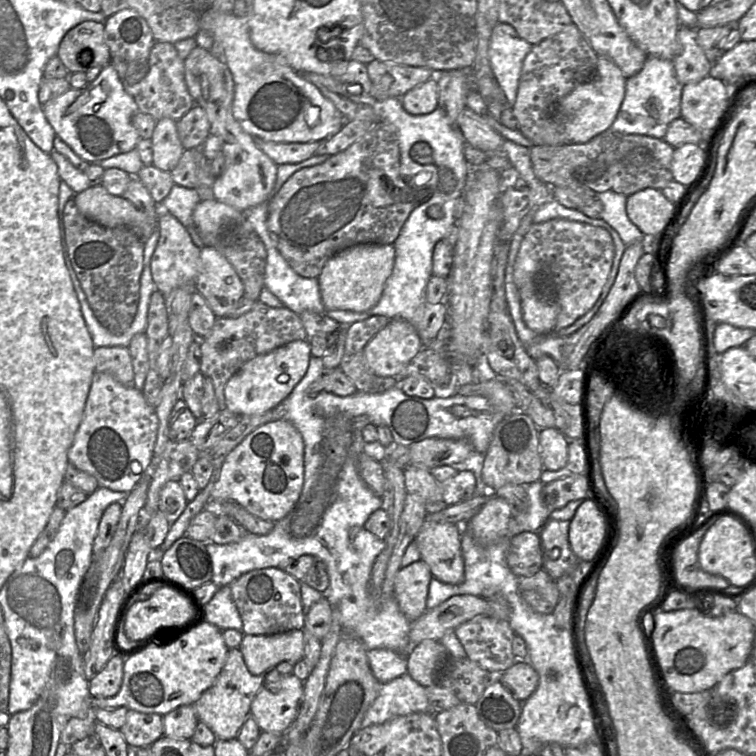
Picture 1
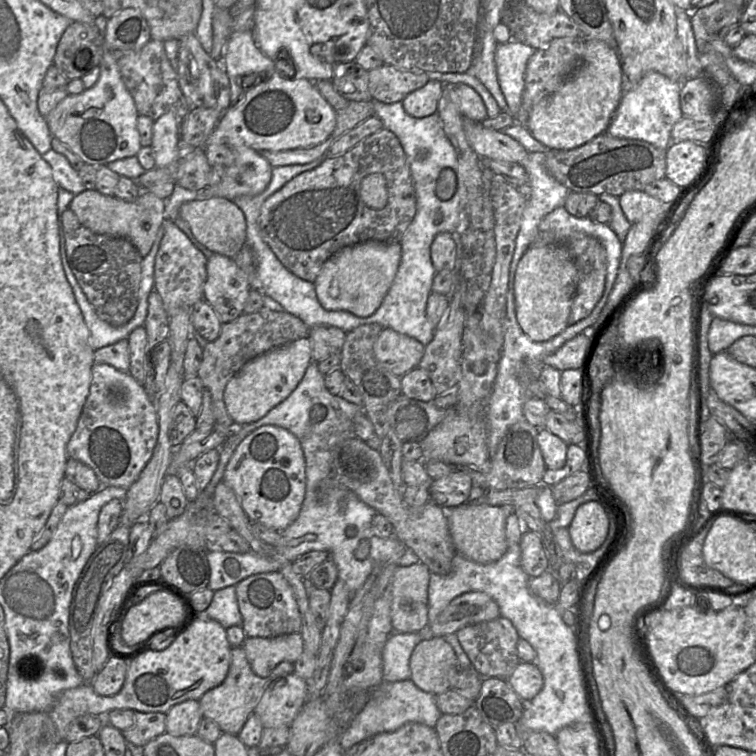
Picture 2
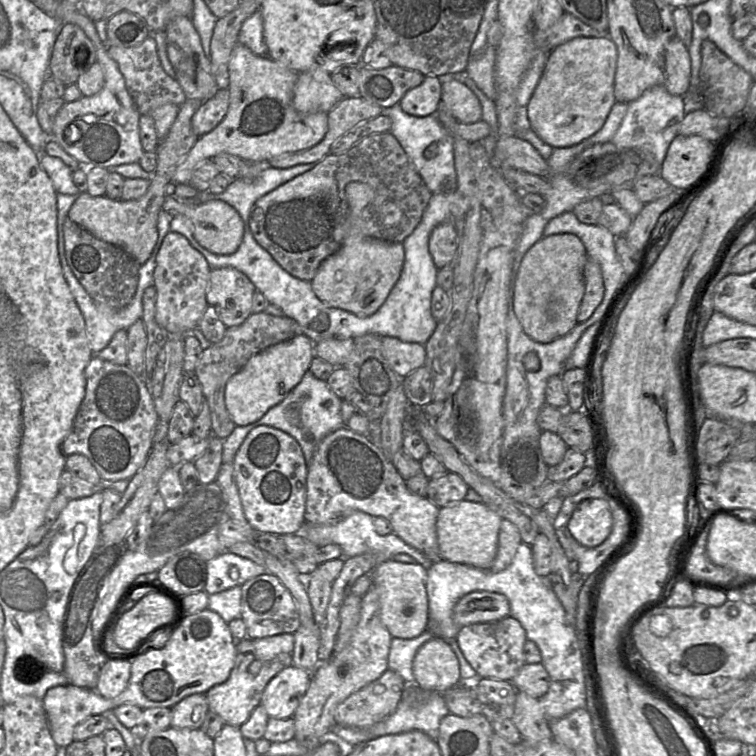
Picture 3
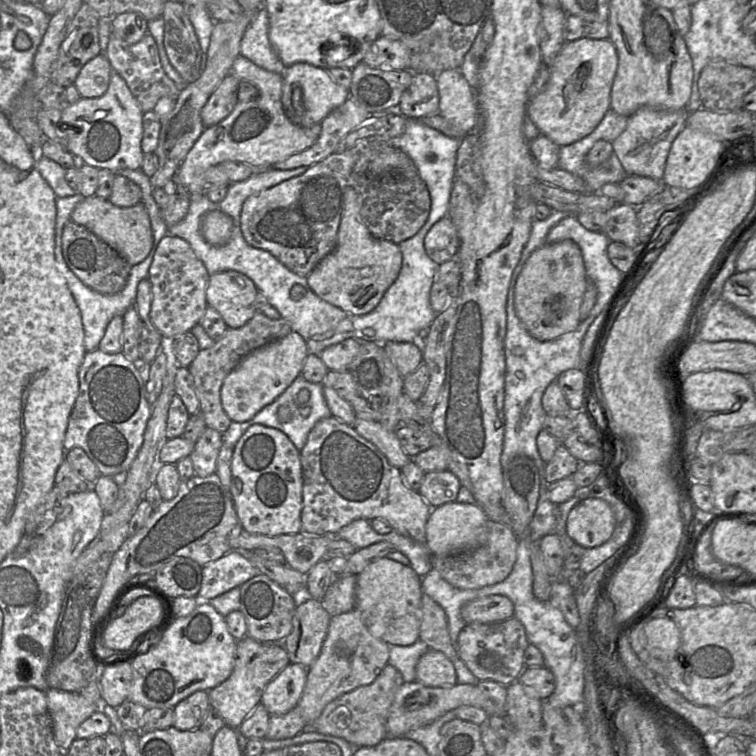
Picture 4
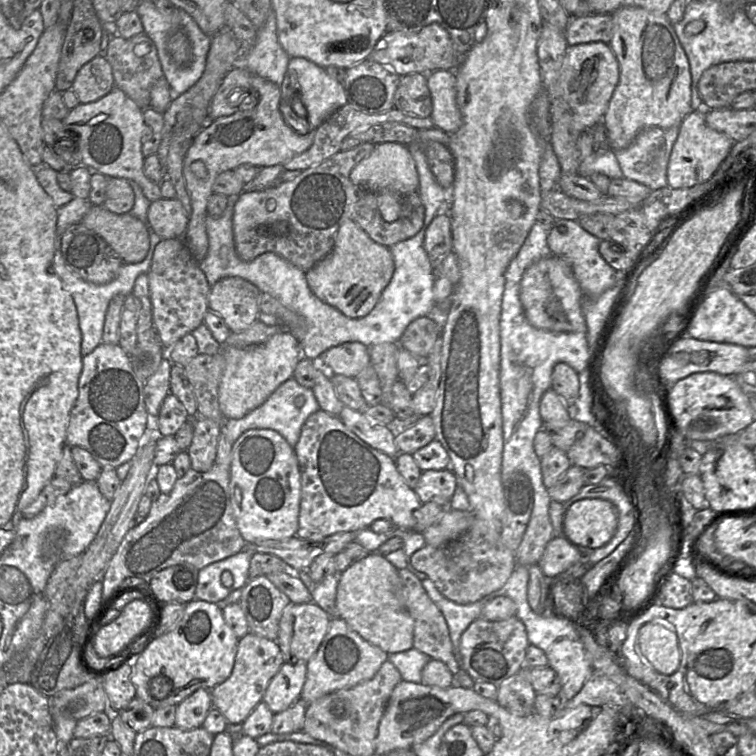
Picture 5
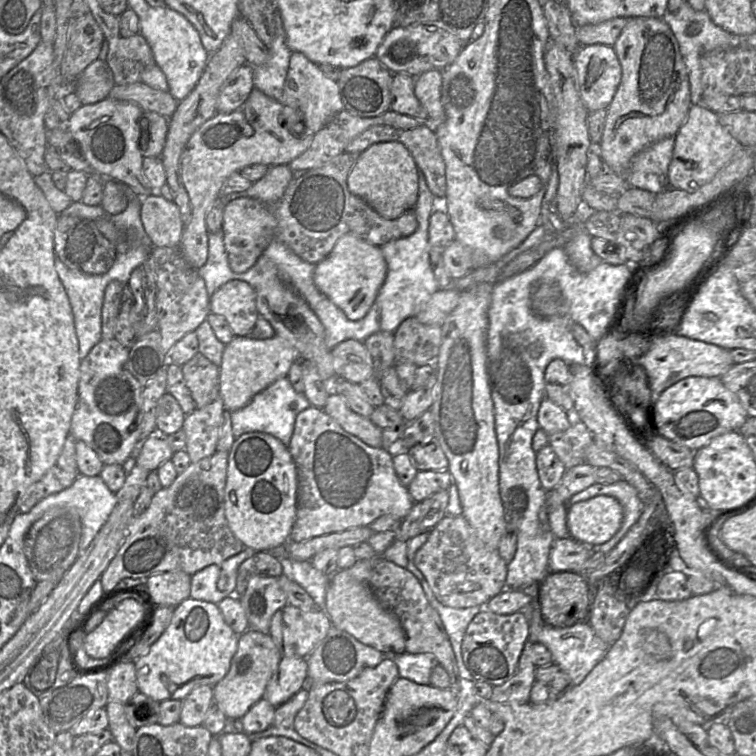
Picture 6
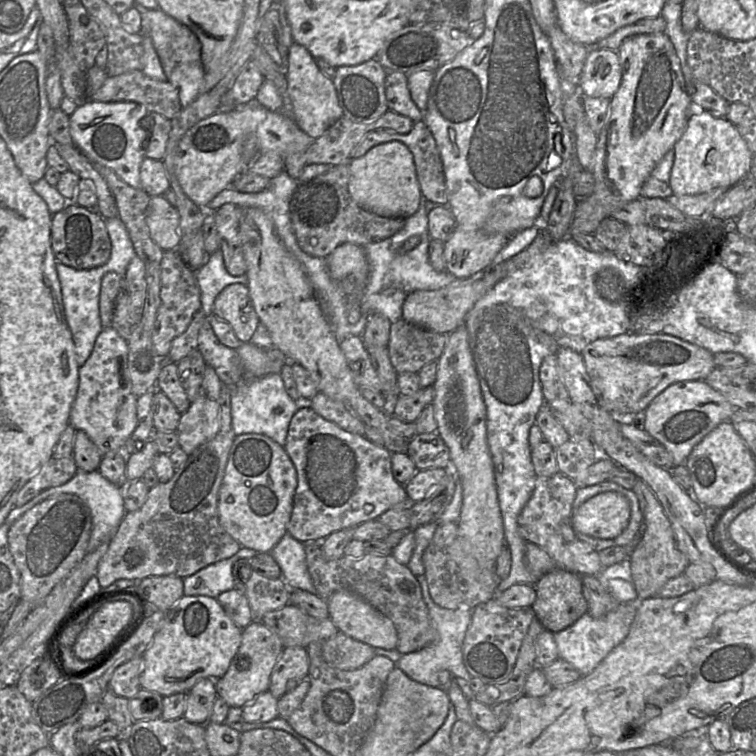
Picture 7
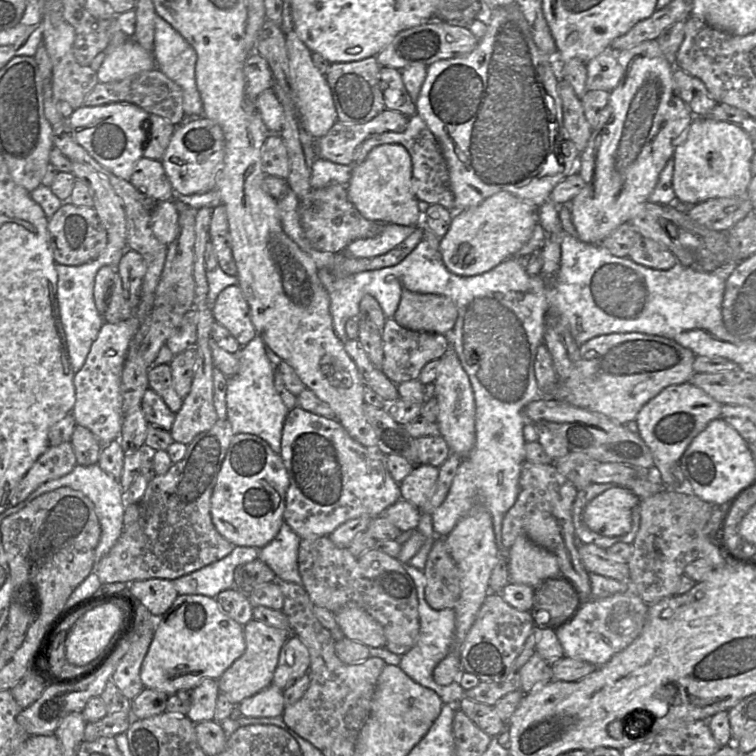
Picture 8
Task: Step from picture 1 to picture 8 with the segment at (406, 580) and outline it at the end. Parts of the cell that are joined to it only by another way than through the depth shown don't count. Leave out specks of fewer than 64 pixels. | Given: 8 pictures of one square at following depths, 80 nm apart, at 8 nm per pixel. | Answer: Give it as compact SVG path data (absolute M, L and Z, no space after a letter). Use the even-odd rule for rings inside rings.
M347 606L335 612L334 617L345 637L368 647L385 647L382 626L361 608Z

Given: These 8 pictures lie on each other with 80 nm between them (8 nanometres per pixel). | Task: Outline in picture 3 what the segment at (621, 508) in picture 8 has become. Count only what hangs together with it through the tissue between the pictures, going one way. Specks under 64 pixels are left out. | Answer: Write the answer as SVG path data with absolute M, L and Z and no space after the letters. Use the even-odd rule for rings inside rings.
M604 499L583 500L574 510L568 529L582 546L595 548L601 545L612 531L613 517L608 502Z

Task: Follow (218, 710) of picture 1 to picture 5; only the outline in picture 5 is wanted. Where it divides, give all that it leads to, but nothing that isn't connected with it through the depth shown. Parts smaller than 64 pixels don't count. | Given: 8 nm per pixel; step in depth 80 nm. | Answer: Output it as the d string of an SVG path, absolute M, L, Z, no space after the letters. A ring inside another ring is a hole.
M248 632L238 640L230 676L210 691L212 707L219 709L229 724L242 724L255 706L262 701L269 682L283 663L282 652L275 640Z

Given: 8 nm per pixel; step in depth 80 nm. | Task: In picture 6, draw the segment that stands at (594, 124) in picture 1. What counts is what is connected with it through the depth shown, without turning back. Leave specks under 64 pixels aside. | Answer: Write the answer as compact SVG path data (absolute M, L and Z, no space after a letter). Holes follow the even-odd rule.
M580 46L573 55L578 90L588 112L607 109L622 77L619 59L612 46Z

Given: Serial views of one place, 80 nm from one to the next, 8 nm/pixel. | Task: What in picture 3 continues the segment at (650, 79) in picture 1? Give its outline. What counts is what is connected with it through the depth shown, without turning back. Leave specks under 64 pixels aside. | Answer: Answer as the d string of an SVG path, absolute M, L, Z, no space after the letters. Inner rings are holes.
M652 86L628 103L627 112L611 142L619 148L646 150L662 165L685 114L683 96L672 95L663 86Z

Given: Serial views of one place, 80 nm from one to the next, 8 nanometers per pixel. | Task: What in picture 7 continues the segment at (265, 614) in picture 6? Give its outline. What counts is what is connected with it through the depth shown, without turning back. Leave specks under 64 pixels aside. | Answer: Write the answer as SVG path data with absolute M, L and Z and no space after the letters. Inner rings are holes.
M249 565L240 567L240 578L245 585L245 596L256 620L273 610L289 604L290 588L280 577L269 579L254 571Z

